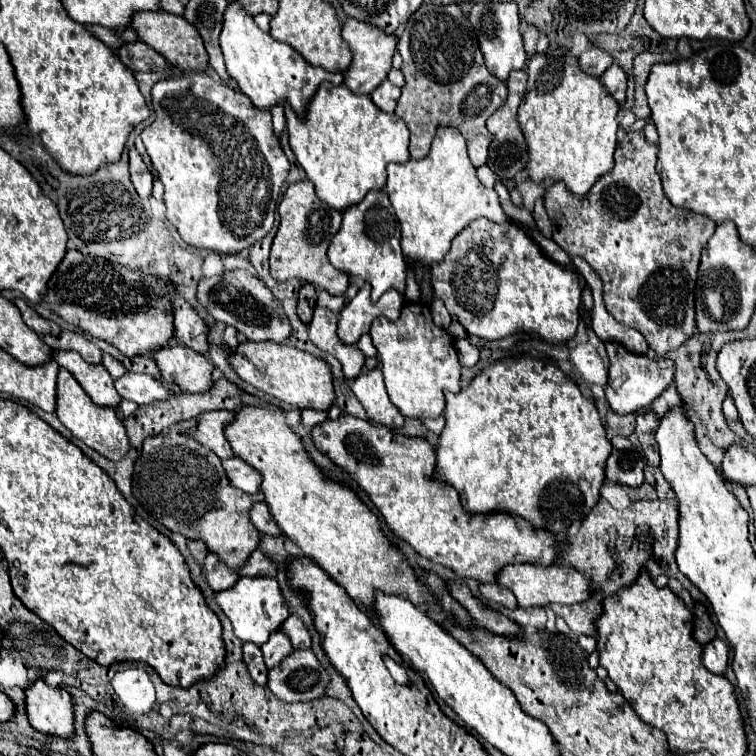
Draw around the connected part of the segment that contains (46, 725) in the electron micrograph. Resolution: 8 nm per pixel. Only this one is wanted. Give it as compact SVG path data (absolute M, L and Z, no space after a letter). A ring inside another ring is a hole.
M38 678L26 686L24 696L28 722L34 730L44 734L58 734L64 738L72 734L72 698L64 688L52 688L42 678Z

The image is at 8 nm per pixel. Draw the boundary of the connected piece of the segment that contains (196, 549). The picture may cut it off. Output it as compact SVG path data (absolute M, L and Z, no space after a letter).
M190 540L190 542L188 542L188 548L190 548L190 554L194 556L194 560L196 560L198 564L202 564L204 558L206 558L206 554L208 554L206 544L204 544L202 540Z

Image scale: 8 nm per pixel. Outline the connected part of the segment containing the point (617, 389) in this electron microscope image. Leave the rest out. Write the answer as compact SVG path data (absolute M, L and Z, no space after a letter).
M606 342L606 352L610 358L606 400L616 414L632 414L646 408L674 380L674 362L670 358L652 360L646 354L634 354L616 342Z

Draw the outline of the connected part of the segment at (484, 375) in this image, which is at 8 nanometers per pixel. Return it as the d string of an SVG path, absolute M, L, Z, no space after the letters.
M506 356L486 366L474 376L470 386L458 394L446 392L444 416L446 428L436 446L436 476L458 490L466 512L490 514L504 510L522 516L536 528L562 534L574 522L584 520L598 502L598 490L606 480L604 468L612 444L606 438L594 402L580 392L578 384L572 382L556 362Z

